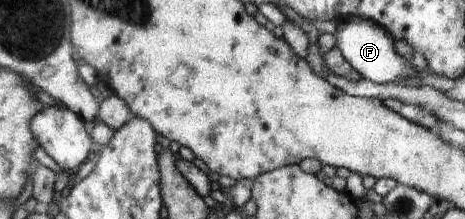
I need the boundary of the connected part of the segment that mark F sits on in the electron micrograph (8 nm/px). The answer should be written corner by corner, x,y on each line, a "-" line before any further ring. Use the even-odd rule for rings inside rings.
349,16
338,21
336,46
340,49
345,61
353,67
362,78
376,84
398,83
412,76
414,67
407,62
394,48
392,35
387,28
376,24
372,20
364,20
357,16

